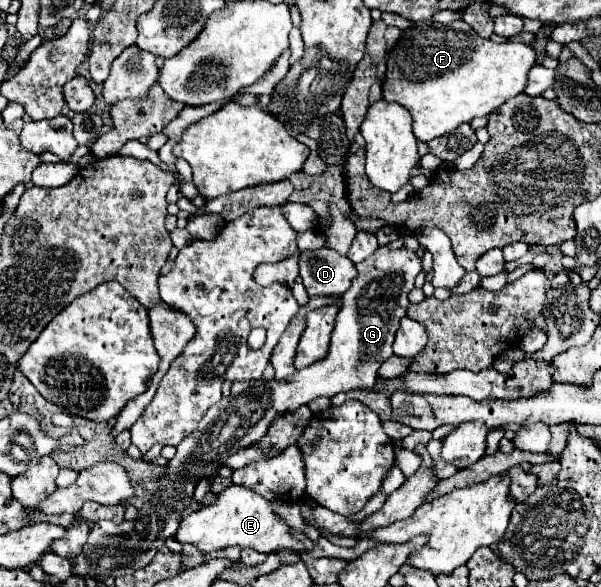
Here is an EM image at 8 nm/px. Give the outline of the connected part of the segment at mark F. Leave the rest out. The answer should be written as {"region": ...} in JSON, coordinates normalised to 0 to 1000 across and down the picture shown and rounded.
{"region":[[[710,34],[707,41],[687,41],[671,51],[661,75],[647,85],[644,123],[637,136],[637,167],[677,184],[687,198],[687,228],[700,242],[714,242],[727,232],[747,228],[764,211],[784,201],[807,201],[847,167],[867,160],[877,147],[877,126],[890,112],[890,85],[870,72],[827,75],[817,65],[800,65],[777,37],[727,41]]]}

